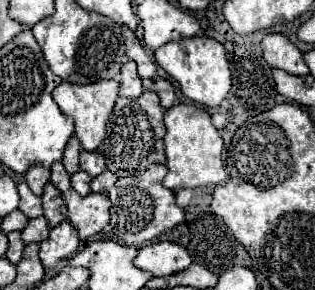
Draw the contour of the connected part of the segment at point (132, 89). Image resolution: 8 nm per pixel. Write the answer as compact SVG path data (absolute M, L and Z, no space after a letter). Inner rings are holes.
M127 61L121 67L121 97L139 97L143 93L141 77L137 75L137 65L133 61Z

